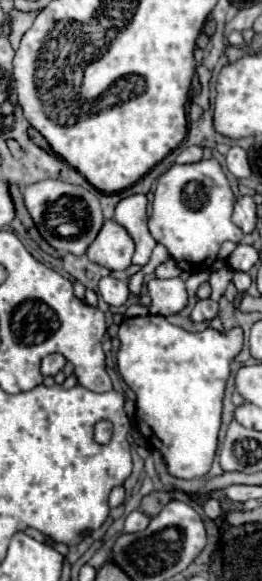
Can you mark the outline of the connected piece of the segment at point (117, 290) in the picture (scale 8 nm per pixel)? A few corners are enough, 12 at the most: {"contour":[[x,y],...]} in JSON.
{"contour":[[113,276],[99,280],[99,294],[109,306],[123,306],[129,288]]}

